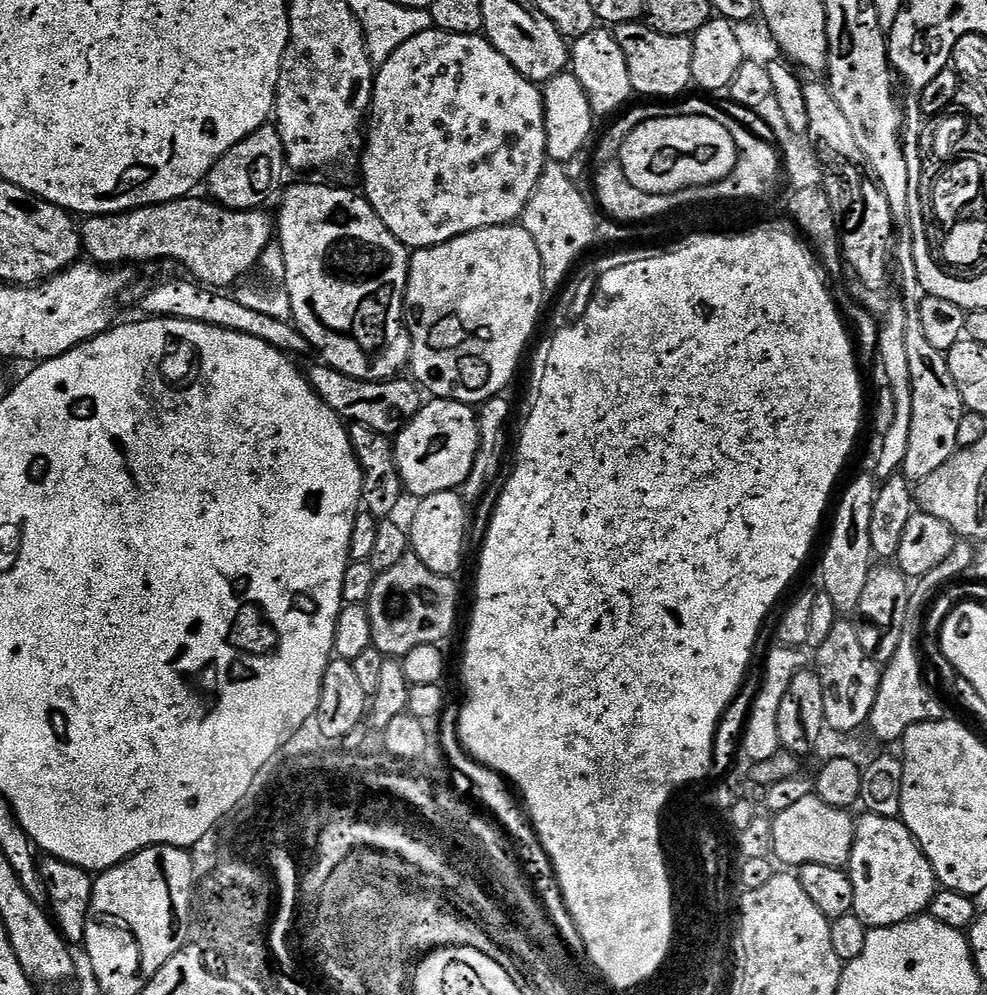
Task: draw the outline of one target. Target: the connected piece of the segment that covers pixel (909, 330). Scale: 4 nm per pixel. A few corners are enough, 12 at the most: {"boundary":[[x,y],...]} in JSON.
{"boundary":[[909,315],[912,409],[902,475],[930,478],[957,452],[966,409],[947,355]]}

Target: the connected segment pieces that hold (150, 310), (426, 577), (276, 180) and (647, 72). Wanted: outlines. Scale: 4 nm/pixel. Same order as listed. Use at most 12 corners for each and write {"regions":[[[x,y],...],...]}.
{"regions":[[[195,279],[168,280],[140,302],[152,318],[250,334],[285,354],[309,351],[295,323],[242,306]],[[414,554],[379,573],[372,647],[402,658],[444,642],[456,582]],[[259,128],[209,172],[207,195],[235,212],[285,191],[280,130]],[[615,25],[637,97],[693,87],[689,37]]]}

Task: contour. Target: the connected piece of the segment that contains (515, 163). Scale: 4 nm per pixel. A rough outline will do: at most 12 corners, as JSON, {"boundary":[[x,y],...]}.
{"boundary":[[483,35],[379,65],[363,195],[405,248],[515,225],[544,93]]}

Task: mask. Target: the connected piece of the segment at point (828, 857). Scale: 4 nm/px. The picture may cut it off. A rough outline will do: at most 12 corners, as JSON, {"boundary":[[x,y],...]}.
{"boundary":[[815,796],[771,817],[772,856],[789,869],[844,868],[851,811]]}

